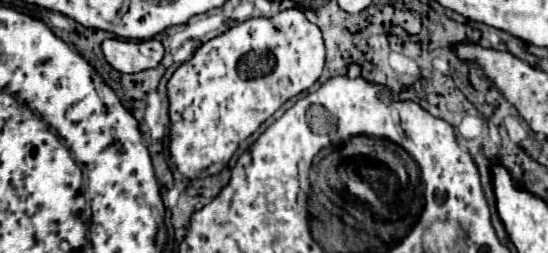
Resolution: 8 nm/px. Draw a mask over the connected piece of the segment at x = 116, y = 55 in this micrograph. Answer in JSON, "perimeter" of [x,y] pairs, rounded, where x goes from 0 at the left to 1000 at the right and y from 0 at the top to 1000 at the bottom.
{"perimeter":[[[192,154],[188,217],[195,249],[221,289],[254,289],[286,265],[297,233],[297,178],[283,154],[272,162],[228,162]]]}

